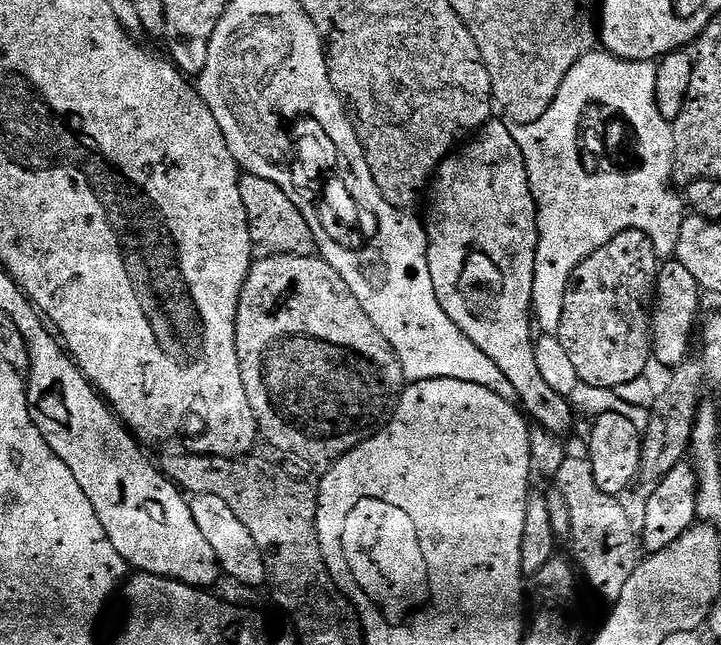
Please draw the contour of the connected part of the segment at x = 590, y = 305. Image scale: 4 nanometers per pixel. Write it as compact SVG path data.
M623 231L587 256L572 275L556 331L581 384L615 389L634 382L653 363L652 309L660 257L644 231Z

